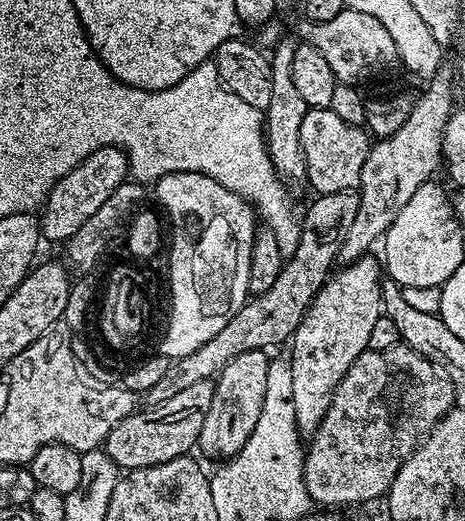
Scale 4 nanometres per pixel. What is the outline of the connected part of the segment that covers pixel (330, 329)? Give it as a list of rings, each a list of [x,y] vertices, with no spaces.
[[[368,254],[340,267],[308,306],[307,313],[289,341],[293,403],[300,433],[314,433],[325,418],[329,402],[345,378],[349,366],[357,362],[362,352],[368,351],[369,334],[383,312],[383,285],[379,264],[373,257]]]

